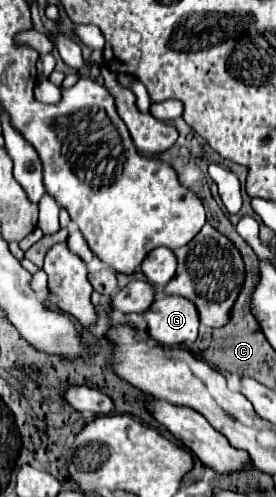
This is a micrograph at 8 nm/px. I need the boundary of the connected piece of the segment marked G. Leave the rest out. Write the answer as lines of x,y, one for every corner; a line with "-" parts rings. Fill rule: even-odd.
182,296
154,300
144,312
148,334
162,346
180,346
198,336
198,310

